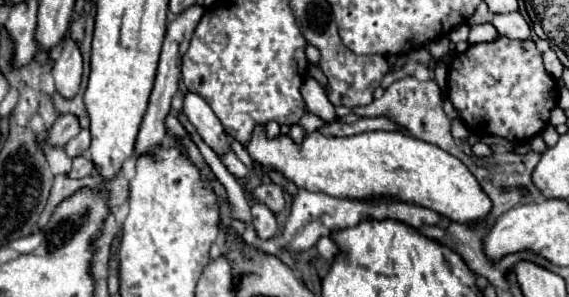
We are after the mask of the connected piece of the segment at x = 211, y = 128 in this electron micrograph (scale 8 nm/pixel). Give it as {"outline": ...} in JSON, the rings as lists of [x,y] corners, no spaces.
{"outline":[[[187,91],[185,99],[183,99],[183,111],[185,111],[187,119],[191,121],[191,125],[197,129],[197,133],[203,137],[203,141],[213,151],[223,151],[223,147],[229,147],[223,125],[219,123],[213,109],[201,95]]]}

